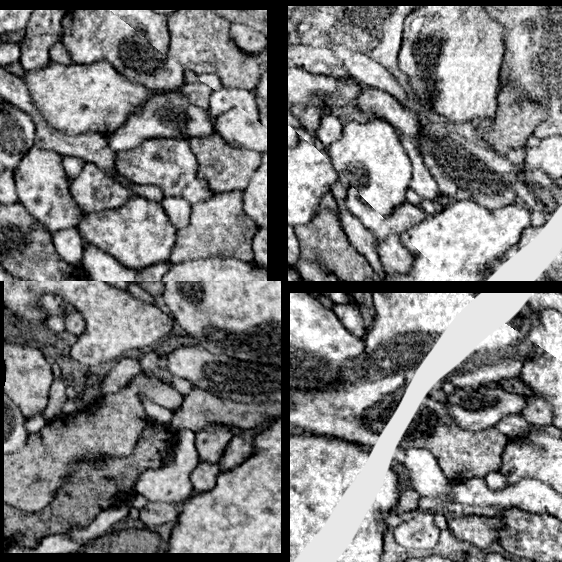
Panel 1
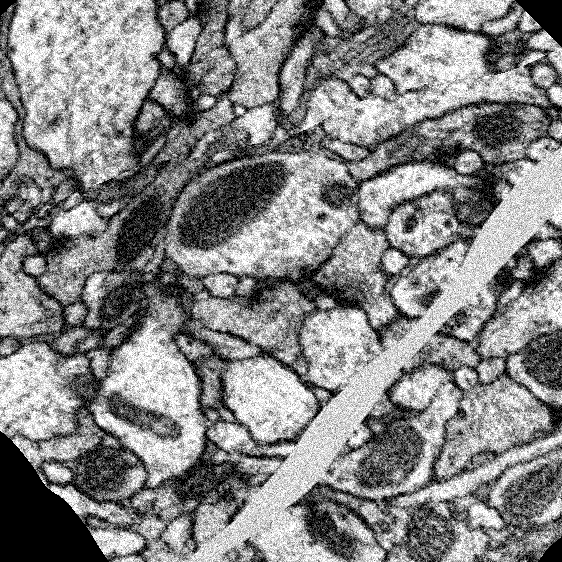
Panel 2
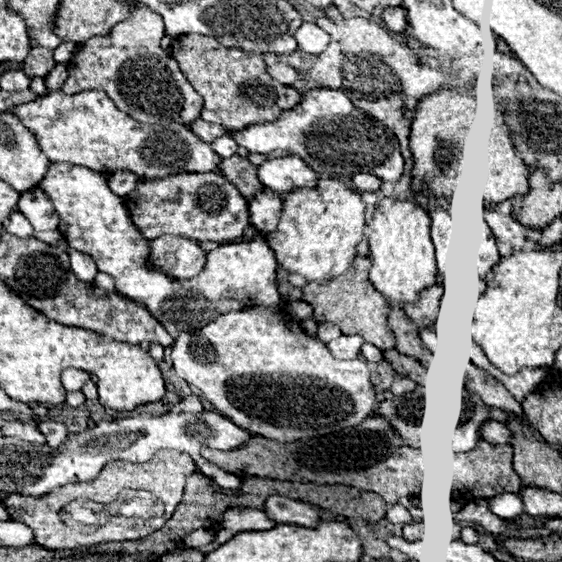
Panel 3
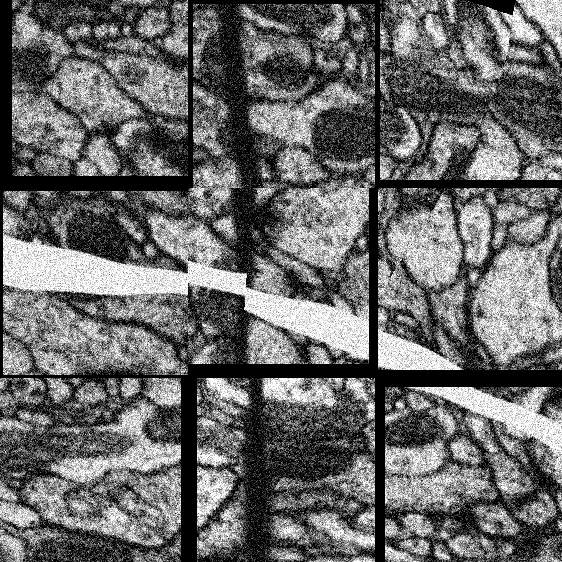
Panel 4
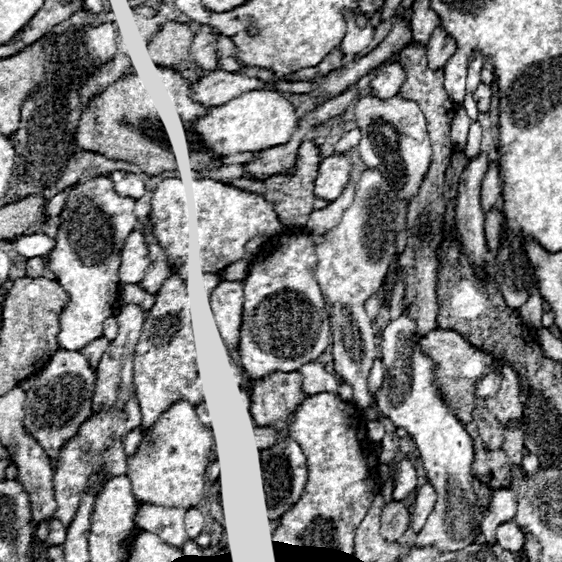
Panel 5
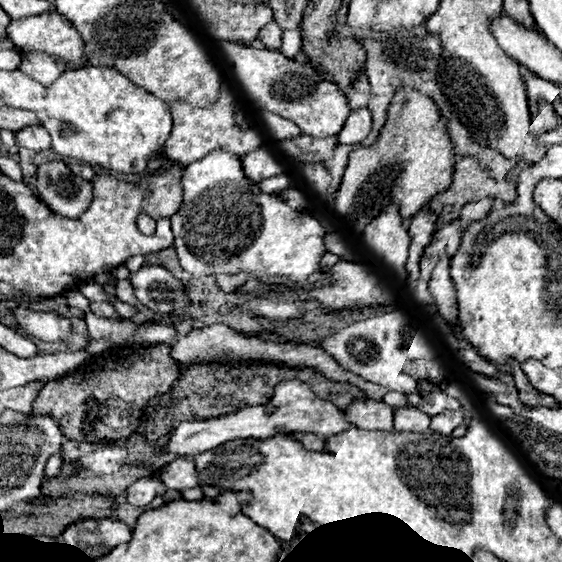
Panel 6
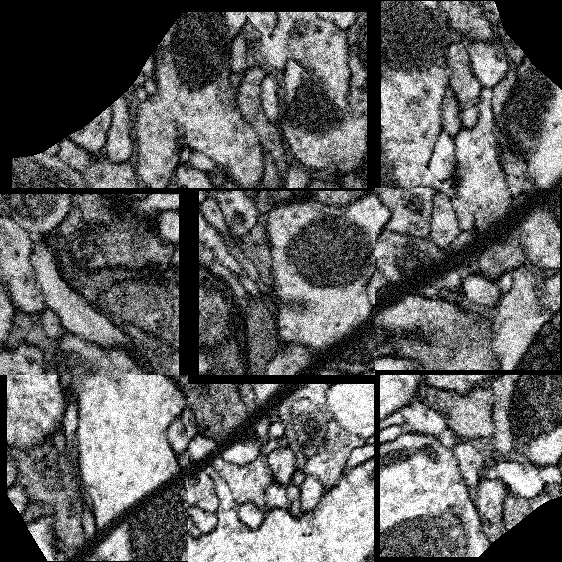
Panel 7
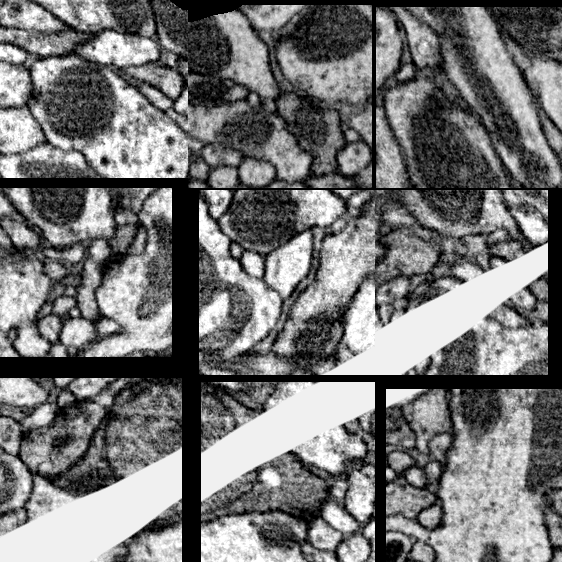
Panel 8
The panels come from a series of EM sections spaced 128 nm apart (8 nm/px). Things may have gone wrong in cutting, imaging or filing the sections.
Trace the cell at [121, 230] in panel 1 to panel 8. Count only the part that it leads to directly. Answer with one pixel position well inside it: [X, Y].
[261, 217]

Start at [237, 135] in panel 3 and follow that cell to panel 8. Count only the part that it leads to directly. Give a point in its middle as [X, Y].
[232, 124]

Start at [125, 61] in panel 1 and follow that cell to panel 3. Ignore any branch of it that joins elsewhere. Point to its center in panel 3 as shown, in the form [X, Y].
[144, 82]

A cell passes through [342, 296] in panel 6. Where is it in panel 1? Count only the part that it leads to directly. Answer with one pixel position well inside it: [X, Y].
[351, 317]

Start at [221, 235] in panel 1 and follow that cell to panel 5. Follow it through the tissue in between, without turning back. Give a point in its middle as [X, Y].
[158, 274]

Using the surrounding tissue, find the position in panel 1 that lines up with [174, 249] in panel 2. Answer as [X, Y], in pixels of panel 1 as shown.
[365, 380]

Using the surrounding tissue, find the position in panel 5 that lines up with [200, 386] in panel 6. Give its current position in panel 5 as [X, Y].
[446, 316]

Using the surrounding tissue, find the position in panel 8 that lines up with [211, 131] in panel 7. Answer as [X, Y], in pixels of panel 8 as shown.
[19, 299]

